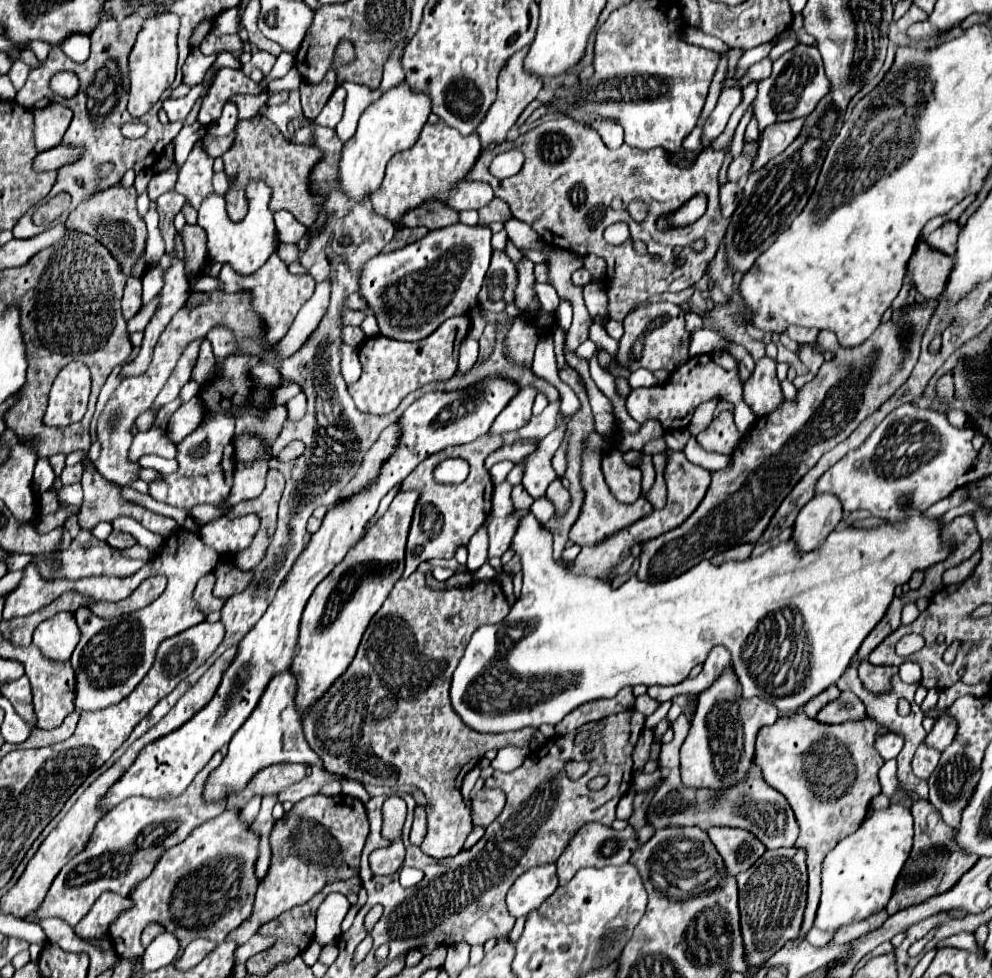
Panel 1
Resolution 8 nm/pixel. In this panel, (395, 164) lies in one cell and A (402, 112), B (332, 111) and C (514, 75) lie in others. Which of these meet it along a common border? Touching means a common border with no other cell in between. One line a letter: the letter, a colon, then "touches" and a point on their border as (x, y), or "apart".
A: touches (392, 157)
B: apart
C: touches (479, 140)

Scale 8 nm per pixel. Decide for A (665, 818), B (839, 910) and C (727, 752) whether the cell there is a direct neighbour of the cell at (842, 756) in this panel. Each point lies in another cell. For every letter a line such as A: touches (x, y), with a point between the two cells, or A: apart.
A: touches (784, 797)
B: touches (821, 868)
C: touches (758, 732)

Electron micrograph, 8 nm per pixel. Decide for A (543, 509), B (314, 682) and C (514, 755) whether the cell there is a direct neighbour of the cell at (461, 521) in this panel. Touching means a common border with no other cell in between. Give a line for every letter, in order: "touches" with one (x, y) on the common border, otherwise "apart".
A: apart
B: touches (409, 525)
C: apart

